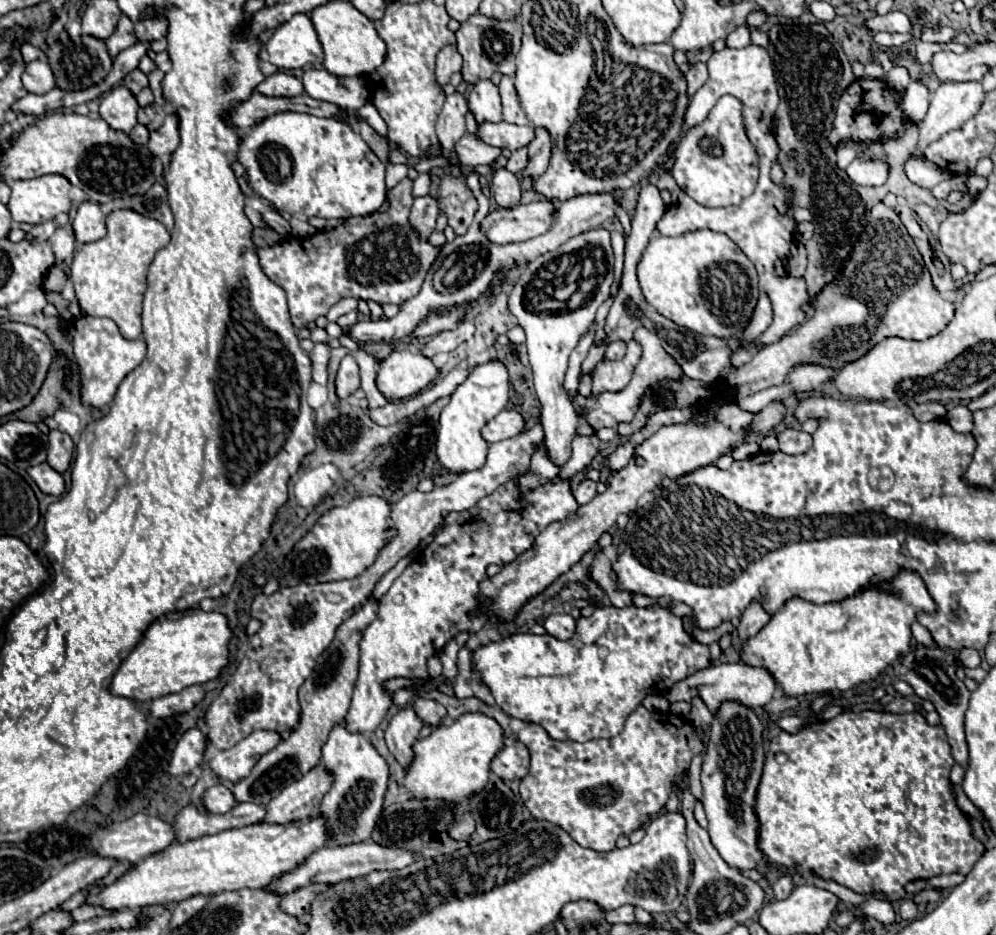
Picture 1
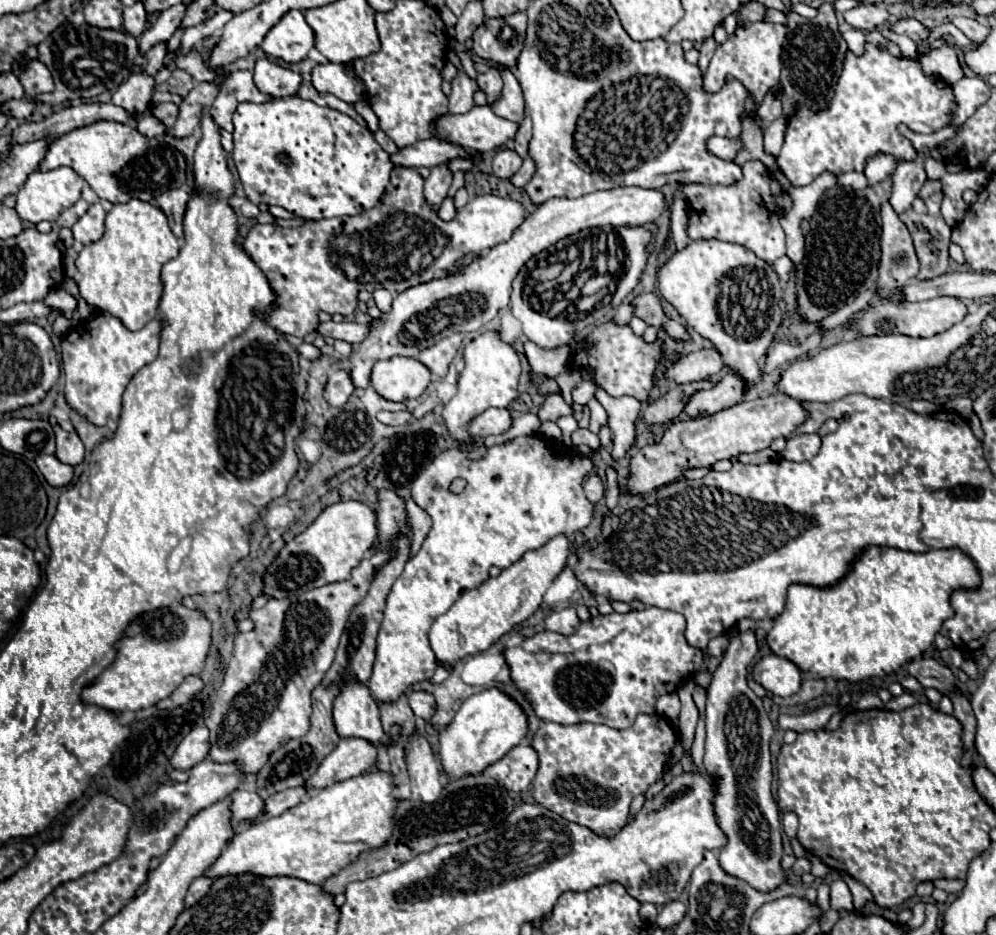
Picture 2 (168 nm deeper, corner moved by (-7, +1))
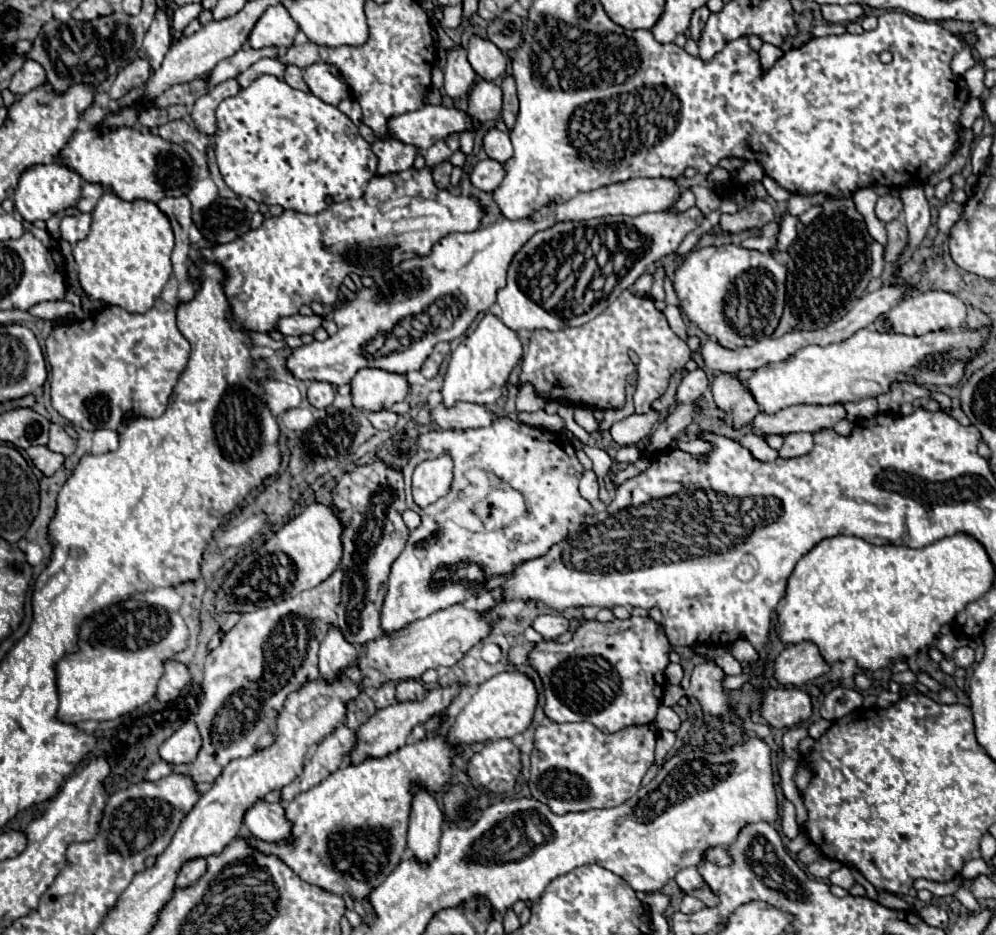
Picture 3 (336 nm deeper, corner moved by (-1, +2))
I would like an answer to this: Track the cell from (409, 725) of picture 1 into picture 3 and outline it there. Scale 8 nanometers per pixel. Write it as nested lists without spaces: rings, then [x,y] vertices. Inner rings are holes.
[[[416,786],[408,826],[408,848],[412,852],[412,858],[418,858],[418,862],[434,860],[434,854],[438,852],[438,840],[442,836],[440,828],[442,812],[436,806],[434,796]]]

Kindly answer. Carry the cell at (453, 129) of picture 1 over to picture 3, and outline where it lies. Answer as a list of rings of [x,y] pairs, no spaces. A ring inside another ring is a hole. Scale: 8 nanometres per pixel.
[[[462,46],[450,48],[444,66],[444,92],[450,98],[460,100],[468,94],[474,82],[476,82],[476,72],[466,58],[466,50]]]

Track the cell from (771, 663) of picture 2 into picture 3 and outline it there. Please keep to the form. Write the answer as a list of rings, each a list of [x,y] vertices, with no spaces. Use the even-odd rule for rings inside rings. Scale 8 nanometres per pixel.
[[[798,642],[788,646],[776,660],[774,672],[782,686],[802,686],[830,670],[830,664],[818,654],[814,642]]]

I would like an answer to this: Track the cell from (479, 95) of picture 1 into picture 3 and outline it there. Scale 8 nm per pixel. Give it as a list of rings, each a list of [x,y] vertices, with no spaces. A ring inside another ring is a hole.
[[[482,36],[470,38],[468,62],[482,80],[498,80],[506,72],[504,54],[498,50],[498,46],[494,46],[494,42]]]

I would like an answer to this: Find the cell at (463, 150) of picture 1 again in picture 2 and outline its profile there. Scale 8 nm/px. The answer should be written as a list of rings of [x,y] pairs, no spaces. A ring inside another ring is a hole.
[[[424,139],[424,141],[416,141],[410,147],[400,149],[396,155],[390,157],[394,165],[402,165],[402,167],[436,167],[436,163],[446,163],[452,159],[470,159],[474,161],[474,165],[478,165],[482,161],[482,153],[480,151],[468,151],[456,143],[448,143],[442,139]]]

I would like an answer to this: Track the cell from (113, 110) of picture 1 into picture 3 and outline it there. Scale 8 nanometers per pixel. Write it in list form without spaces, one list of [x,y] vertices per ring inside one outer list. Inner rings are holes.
[[[136,58],[134,62],[130,62],[130,66],[126,66],[118,72],[118,76],[110,88],[110,98],[112,100],[122,98],[128,90],[144,86],[148,78],[150,78],[150,64],[144,58]]]

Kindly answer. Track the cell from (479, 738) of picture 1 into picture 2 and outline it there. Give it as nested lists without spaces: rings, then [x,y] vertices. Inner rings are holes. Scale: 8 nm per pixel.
[[[484,689],[466,699],[452,723],[440,731],[438,755],[442,771],[452,779],[480,775],[492,763],[500,761],[510,749],[514,749],[526,737],[526,731],[528,721],[522,709],[498,689]]]

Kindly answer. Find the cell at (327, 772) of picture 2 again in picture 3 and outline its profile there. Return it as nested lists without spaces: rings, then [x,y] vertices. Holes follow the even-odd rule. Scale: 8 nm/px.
[[[454,682],[454,684],[450,684],[450,686],[434,688],[434,690],[426,692],[424,700],[420,700],[420,702],[398,702],[398,704],[392,704],[392,706],[388,706],[388,708],[378,710],[366,724],[362,724],[362,726],[356,730],[356,734],[358,734],[358,744],[356,744],[356,748],[350,752],[348,762],[362,762],[362,760],[364,760],[364,754],[366,754],[366,758],[368,758],[368,756],[372,756],[372,758],[382,758],[382,756],[386,756],[386,754],[390,754],[390,752],[402,748],[402,746],[406,744],[408,734],[412,732],[412,728],[414,728],[416,724],[424,724],[424,722],[430,720],[434,714],[444,712],[444,710],[450,706],[450,702],[452,702],[462,690],[464,690],[464,686],[458,684],[458,682]]]

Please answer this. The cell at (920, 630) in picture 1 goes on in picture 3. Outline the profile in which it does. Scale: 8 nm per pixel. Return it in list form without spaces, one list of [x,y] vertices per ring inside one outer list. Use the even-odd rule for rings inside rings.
[[[964,646],[964,648],[958,648],[956,652],[954,652],[954,662],[956,662],[956,666],[962,666],[962,668],[968,668],[968,666],[972,666],[974,664],[974,650],[970,648],[970,646]]]

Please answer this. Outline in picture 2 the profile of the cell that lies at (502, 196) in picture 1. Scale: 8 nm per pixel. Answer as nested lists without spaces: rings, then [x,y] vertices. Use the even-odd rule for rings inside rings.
[[[508,149],[498,151],[496,157],[494,157],[494,163],[492,163],[494,175],[498,179],[506,179],[506,181],[512,179],[512,175],[520,169],[520,165],[522,165],[522,159],[518,157],[518,153],[516,151],[508,151]]]

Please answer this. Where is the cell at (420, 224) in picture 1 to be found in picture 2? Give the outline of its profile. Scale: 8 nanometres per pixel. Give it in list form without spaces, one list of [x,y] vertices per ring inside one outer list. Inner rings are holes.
[[[446,165],[432,167],[430,177],[428,177],[426,183],[424,183],[424,197],[426,197],[426,203],[428,203],[430,207],[436,207],[436,211],[440,209],[442,201],[444,201],[446,195],[448,195],[450,181],[452,181],[452,173],[448,171]]]

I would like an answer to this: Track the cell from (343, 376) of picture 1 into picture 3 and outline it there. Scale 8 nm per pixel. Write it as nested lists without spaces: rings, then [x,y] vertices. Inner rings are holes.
[[[310,382],[308,384],[310,386],[310,404],[314,406],[314,408],[326,408],[326,406],[330,406],[332,404],[332,400],[334,400],[334,386],[330,386],[330,384],[326,384],[326,382]]]

